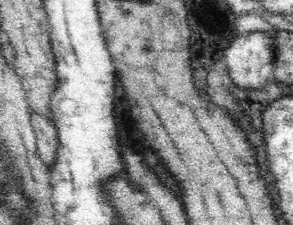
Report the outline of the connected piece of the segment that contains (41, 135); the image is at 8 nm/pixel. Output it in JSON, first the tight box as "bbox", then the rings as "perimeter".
{"bbox":[30,112,59,168],"perimeter":[[[30,112],[30,118],[35,130],[37,155],[45,166],[50,168],[55,161],[57,148],[59,148],[57,126],[49,118],[37,112]]]}

